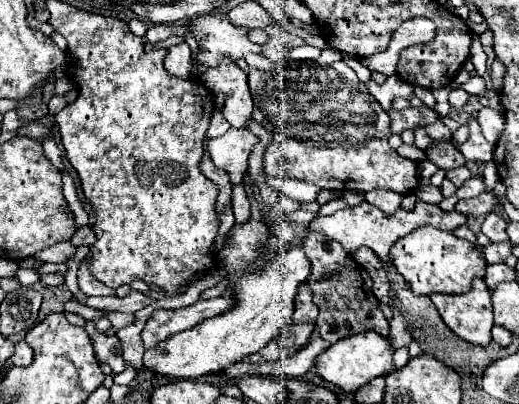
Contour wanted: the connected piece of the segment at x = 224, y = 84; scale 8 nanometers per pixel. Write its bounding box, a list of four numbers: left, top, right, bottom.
[202,57,252,127]

